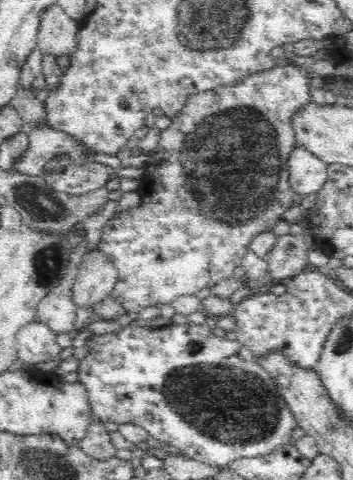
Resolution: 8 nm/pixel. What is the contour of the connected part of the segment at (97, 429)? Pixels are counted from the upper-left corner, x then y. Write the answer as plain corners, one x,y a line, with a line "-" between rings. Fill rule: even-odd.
91,421
80,443
80,448
93,460
105,461
113,458
118,449
113,445
111,433
103,421

